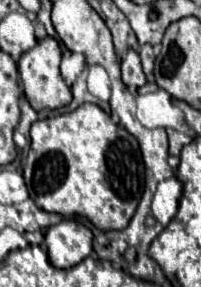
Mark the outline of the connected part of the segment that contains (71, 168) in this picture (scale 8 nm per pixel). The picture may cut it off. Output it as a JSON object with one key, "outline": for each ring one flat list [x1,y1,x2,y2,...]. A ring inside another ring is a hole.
{"outline":[[83,103,77,111,49,117,33,123,31,127,31,151,23,167,23,177,29,189,29,197,49,213,63,217,87,217,97,229,125,229,131,221,145,187,145,167,137,139,123,127,115,125,111,117,93,103]]}

